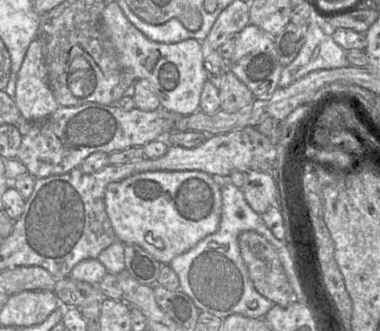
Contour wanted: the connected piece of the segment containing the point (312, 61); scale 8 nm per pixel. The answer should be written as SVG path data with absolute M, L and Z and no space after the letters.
M316 19L300 24L308 24L305 42L295 59L283 67L278 82L279 88L286 87L315 70L333 69L350 65L346 59L345 50L334 41L332 36L324 32Z

